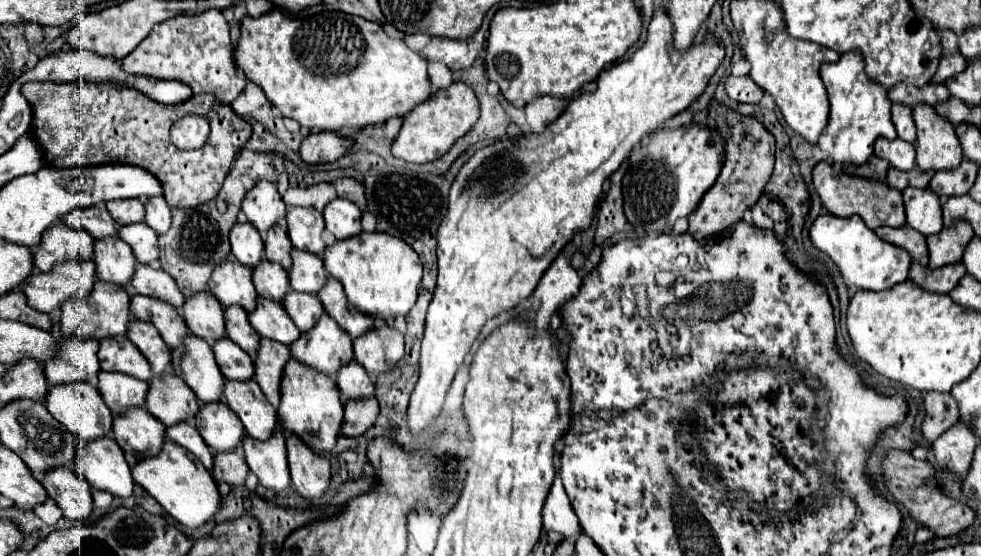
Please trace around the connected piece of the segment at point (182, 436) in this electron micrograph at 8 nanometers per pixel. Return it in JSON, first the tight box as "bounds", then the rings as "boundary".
{"bounds":[166,423,214,471],"boundary":[[[190,423],[174,425],[174,429],[166,429],[166,437],[170,441],[174,441],[176,445],[184,447],[186,451],[190,451],[208,471],[212,471],[214,455],[210,453],[210,447],[202,441],[202,437],[200,437],[200,433],[196,431],[194,425],[190,425]]]}

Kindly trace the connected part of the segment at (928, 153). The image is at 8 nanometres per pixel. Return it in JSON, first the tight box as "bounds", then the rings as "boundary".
{"bounds":[912,105,962,171],"boundary":[[[918,105],[912,111],[918,139],[916,147],[916,165],[922,171],[942,171],[956,169],[962,163],[962,149],[958,145],[958,137],[952,125],[946,125],[942,117],[938,117],[926,105]]]}

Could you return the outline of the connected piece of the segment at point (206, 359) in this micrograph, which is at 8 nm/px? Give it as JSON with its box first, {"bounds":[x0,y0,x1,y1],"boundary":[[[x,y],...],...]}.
{"bounds":[172,335,224,405],"boundary":[[[190,335],[186,337],[184,355],[176,363],[176,351],[172,353],[174,371],[186,381],[186,385],[196,393],[196,397],[208,405],[208,403],[220,403],[224,395],[224,375],[220,373],[220,367],[214,359],[214,353],[206,341],[198,341],[198,337]]]}

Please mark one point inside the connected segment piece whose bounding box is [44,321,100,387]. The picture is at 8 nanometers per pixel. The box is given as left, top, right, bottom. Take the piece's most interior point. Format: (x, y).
(78, 362)

